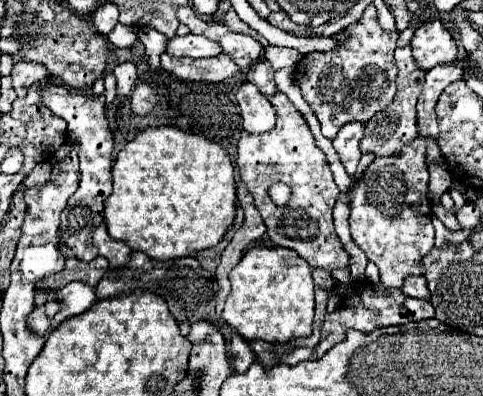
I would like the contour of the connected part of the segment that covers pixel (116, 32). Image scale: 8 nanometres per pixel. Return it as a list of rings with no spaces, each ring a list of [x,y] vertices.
[[[118,23],[118,25],[106,35],[106,39],[108,39],[110,45],[114,45],[114,47],[130,47],[130,45],[138,39],[138,27]]]

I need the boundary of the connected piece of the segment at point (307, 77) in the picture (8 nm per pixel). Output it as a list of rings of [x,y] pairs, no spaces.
[[[370,5],[362,19],[348,27],[348,33],[350,39],[334,51],[304,55],[304,61],[296,65],[294,73],[304,99],[310,103],[322,125],[322,135],[328,139],[334,139],[338,129],[348,121],[366,123],[370,117],[386,109],[396,95],[398,69],[392,53],[396,49],[398,31],[384,31],[378,25],[374,5]]]

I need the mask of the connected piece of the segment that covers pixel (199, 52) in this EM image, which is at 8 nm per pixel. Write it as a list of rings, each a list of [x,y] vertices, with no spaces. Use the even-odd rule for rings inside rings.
[[[184,35],[184,37],[172,37],[166,41],[166,53],[172,57],[216,57],[220,55],[220,47],[214,41],[208,41],[200,35]]]

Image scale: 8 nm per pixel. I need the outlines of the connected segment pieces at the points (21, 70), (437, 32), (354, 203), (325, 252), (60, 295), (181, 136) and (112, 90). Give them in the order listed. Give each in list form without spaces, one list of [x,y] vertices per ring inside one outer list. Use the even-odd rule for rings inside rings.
[[[18,61],[18,63],[14,63],[12,73],[10,73],[10,77],[12,77],[12,87],[14,87],[14,91],[16,91],[18,97],[24,97],[26,91],[28,91],[28,87],[34,85],[38,79],[42,79],[42,77],[46,77],[46,75],[48,75],[48,73],[46,73],[46,69],[44,69],[42,65],[28,63],[28,61]]]
[[[440,19],[422,23],[416,29],[410,45],[416,63],[424,71],[430,71],[432,67],[442,63],[452,63],[452,59],[456,59],[458,55],[458,43],[454,35],[450,29],[444,27]]]
[[[416,137],[412,143],[404,145],[390,157],[376,157],[364,175],[354,181],[348,191],[350,199],[350,231],[354,243],[366,253],[370,261],[374,261],[380,269],[380,281],[388,289],[400,289],[400,285],[412,277],[422,275],[420,257],[430,253],[434,247],[434,227],[432,227],[432,203],[428,197],[428,169],[426,169],[426,139]]]
[[[276,93],[274,97],[270,97],[270,101],[272,105],[276,105],[276,127],[258,135],[242,133],[238,141],[236,163],[240,167],[240,181],[254,197],[254,203],[266,223],[266,233],[274,245],[296,251],[308,261],[310,267],[320,267],[328,271],[344,269],[350,265],[350,255],[340,243],[332,223],[332,209],[340,195],[332,171],[328,169],[324,153],[316,147],[308,123],[300,115],[300,111],[294,109],[288,97],[284,93]],[[276,181],[288,183],[292,187],[292,199],[284,207],[274,205],[268,195],[270,183]],[[306,191],[312,191],[312,203],[302,197],[302,193]],[[302,241],[306,243],[306,247],[302,247]]]
[[[80,281],[68,283],[62,291],[56,291],[56,299],[60,299],[64,303],[64,309],[52,321],[52,329],[58,327],[64,319],[78,315],[78,313],[84,313],[86,309],[90,309],[96,303],[94,289],[86,283],[80,283]]]
[[[146,127],[122,147],[112,167],[114,191],[104,201],[104,221],[116,241],[124,241],[132,251],[144,251],[156,261],[196,255],[220,243],[236,215],[236,181],[228,153],[202,135],[192,135],[176,127]]]
[[[108,73],[108,75],[104,77],[104,81],[106,81],[106,91],[104,91],[106,101],[104,101],[104,105],[106,105],[106,109],[108,109],[108,107],[112,105],[112,101],[116,99],[116,79],[114,79],[112,73]]]

